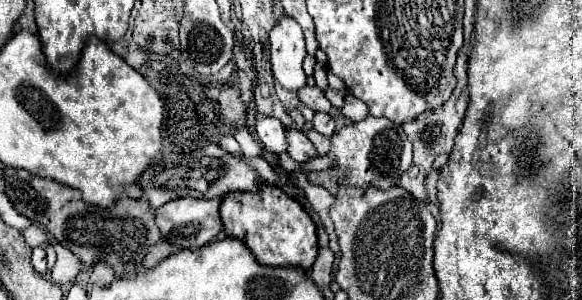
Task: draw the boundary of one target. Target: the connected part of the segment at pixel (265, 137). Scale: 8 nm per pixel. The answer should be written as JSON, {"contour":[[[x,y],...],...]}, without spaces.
{"contour":[[[258,117],[256,133],[268,151],[272,151],[272,153],[286,151],[286,129],[276,117]]]}

